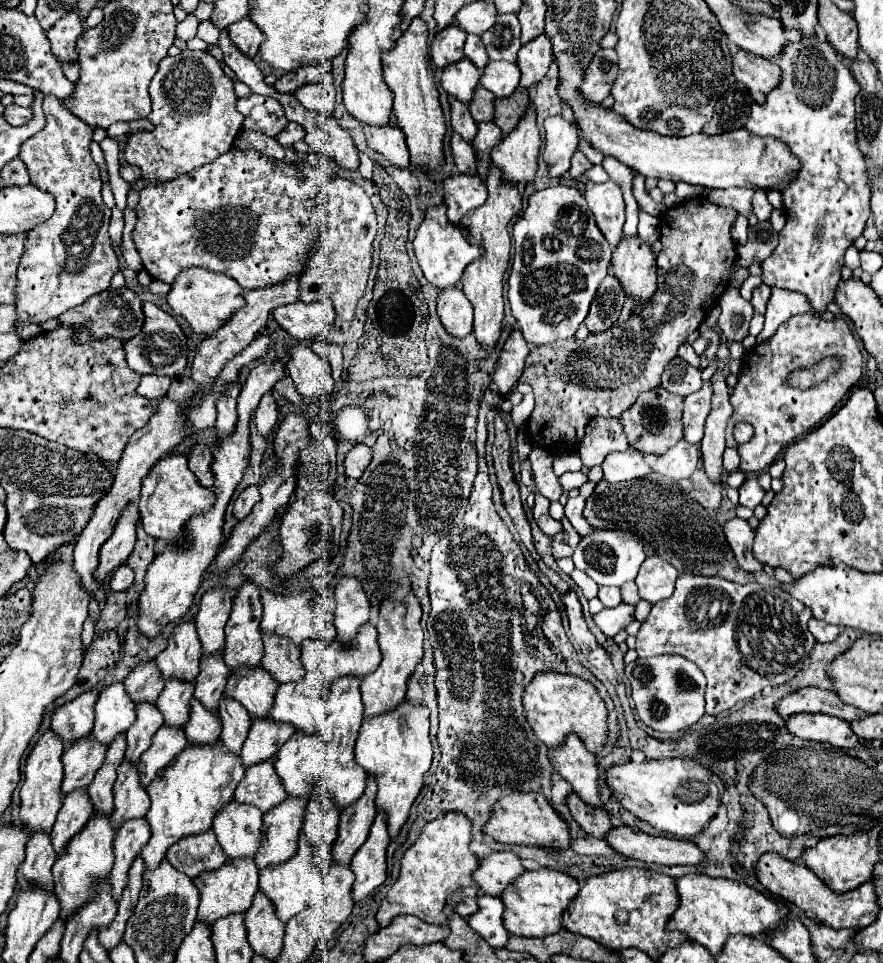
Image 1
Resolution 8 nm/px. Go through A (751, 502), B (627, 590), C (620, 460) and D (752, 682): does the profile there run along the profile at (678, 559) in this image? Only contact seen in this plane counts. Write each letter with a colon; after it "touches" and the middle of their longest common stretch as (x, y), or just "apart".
A: apart
B: apart
C: touches (625, 480)
D: touches (716, 575)

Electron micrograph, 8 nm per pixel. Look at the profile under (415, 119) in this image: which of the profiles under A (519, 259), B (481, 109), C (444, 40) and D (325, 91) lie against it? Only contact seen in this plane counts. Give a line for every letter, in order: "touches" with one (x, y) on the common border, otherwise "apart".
A: apart
B: apart
C: touches (429, 51)
D: apart

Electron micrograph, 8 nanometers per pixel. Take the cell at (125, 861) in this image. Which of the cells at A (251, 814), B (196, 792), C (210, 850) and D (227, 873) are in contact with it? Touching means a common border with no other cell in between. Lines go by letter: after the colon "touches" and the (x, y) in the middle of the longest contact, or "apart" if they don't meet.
A: apart
B: touches (149, 836)
C: apart
D: apart

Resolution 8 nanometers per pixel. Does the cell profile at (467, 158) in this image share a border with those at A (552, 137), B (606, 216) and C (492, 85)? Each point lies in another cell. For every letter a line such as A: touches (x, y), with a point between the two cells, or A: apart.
A: apart
B: apart
C: apart

